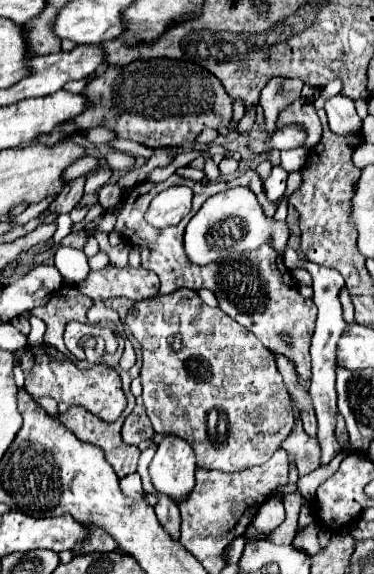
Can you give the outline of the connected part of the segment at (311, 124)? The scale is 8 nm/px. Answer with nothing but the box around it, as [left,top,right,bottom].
[276,99,322,149]

